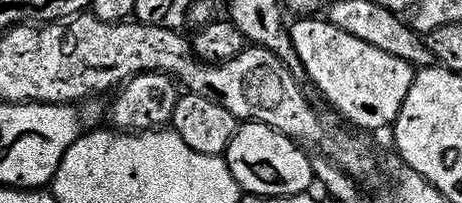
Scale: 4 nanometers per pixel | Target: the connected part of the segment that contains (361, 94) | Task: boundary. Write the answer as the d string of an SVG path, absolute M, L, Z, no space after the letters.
M328 20L295 21L291 25L293 46L307 71L312 88L317 88L350 121L350 126L388 130L396 122L407 99L407 91L411 91L414 66L402 57L389 55L357 39Z

